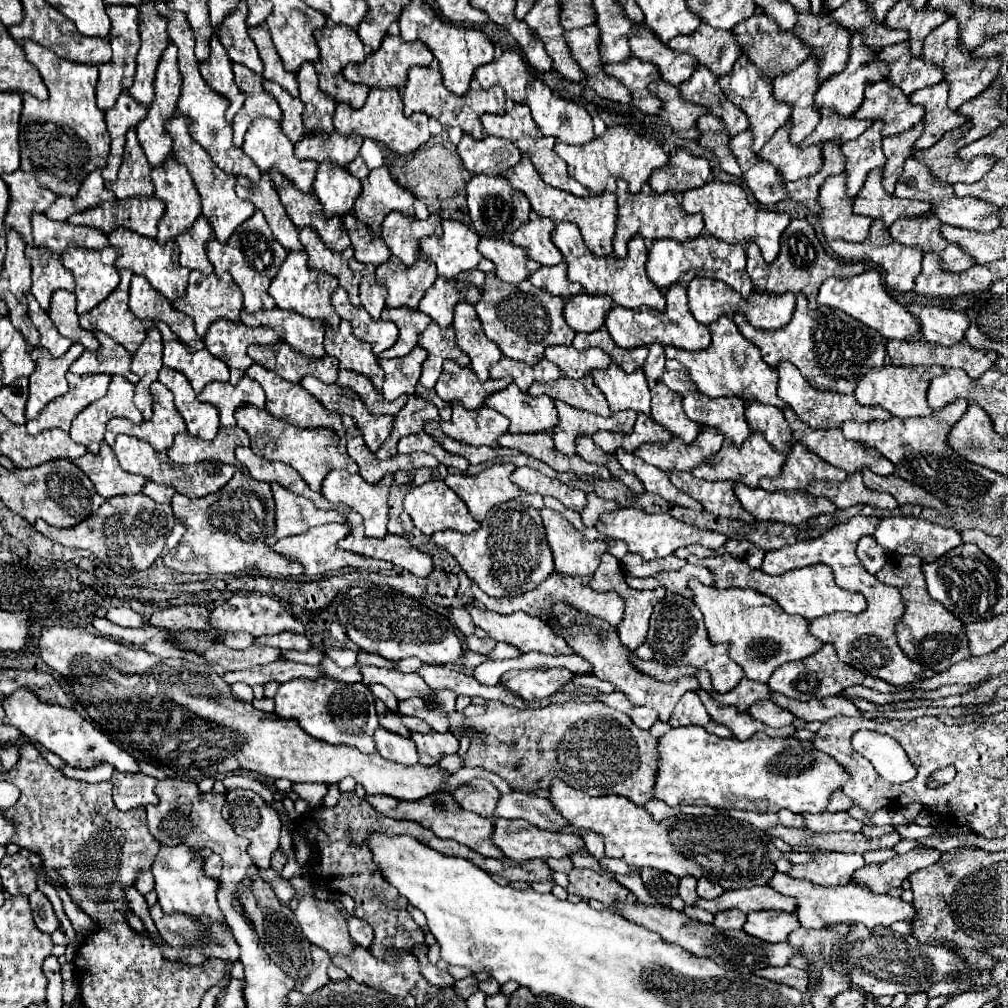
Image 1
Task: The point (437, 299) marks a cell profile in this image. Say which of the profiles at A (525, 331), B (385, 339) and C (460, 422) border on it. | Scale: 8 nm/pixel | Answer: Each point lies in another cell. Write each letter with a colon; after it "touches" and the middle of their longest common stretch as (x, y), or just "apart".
A: touches (479, 299)
B: apart
C: apart

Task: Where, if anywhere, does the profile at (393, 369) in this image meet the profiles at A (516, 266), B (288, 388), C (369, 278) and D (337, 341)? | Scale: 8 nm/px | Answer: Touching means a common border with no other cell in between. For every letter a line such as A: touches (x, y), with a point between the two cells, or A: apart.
A: apart
B: apart
C: apart
D: touches (384, 374)

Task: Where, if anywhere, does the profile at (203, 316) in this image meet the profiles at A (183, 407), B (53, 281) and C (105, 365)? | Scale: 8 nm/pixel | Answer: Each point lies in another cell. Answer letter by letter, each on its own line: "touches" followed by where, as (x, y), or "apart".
A: apart
B: apart
C: apart

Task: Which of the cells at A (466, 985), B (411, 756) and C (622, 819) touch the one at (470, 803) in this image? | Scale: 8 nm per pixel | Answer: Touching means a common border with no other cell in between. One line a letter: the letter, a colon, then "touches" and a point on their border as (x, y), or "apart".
A: apart
B: apart
C: apart

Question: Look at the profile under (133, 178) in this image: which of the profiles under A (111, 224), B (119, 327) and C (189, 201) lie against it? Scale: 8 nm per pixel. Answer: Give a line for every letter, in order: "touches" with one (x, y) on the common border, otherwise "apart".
A: touches (134, 198)
B: apart
C: touches (151, 182)

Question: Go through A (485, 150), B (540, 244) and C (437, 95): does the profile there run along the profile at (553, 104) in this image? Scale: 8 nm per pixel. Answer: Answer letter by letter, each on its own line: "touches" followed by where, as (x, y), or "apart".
A: apart
B: apart
C: touches (491, 88)

